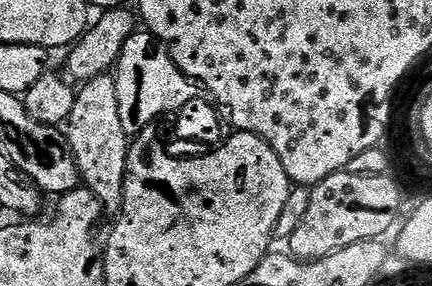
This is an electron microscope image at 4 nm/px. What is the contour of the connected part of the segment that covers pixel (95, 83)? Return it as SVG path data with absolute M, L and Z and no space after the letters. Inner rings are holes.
M111 73L97 76L85 81L81 88L75 95L72 114L66 123L67 139L70 140L74 164L78 167L81 183L90 188L92 194L96 194L96 198L100 198L103 209L118 210L122 206L130 144L129 136L120 121L114 76Z

